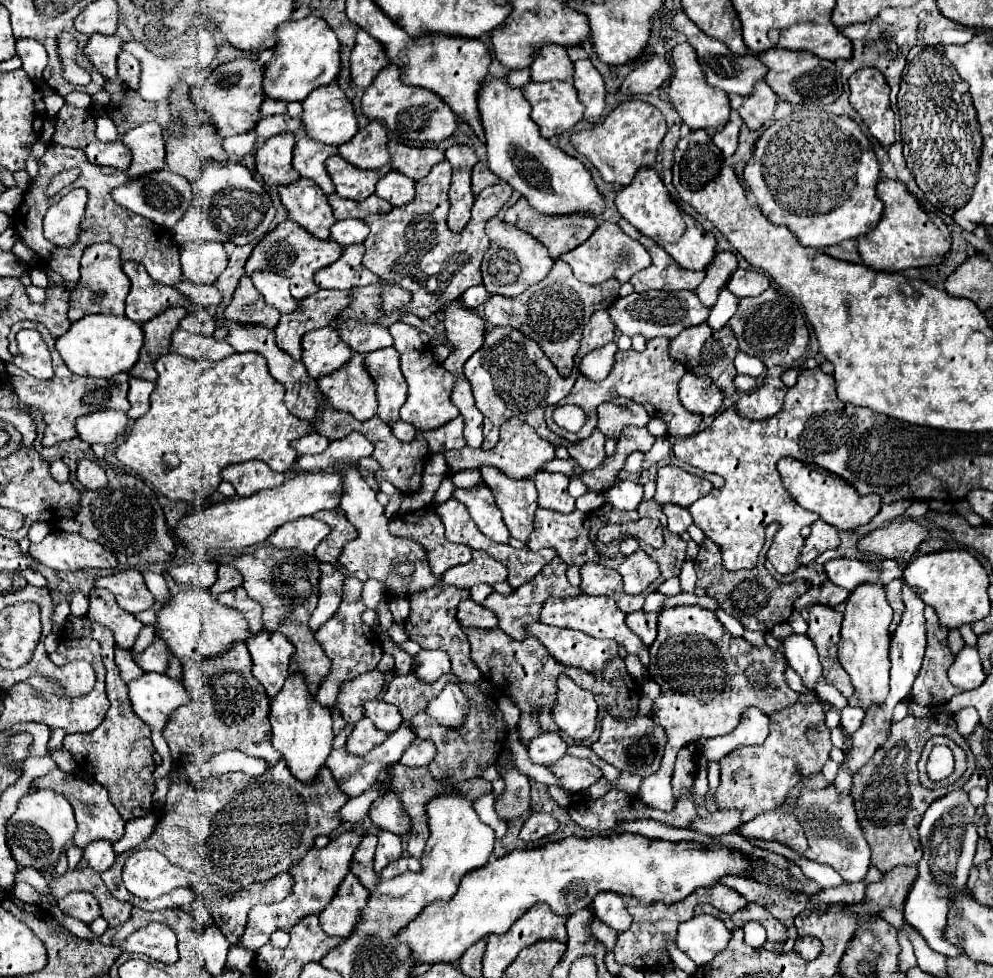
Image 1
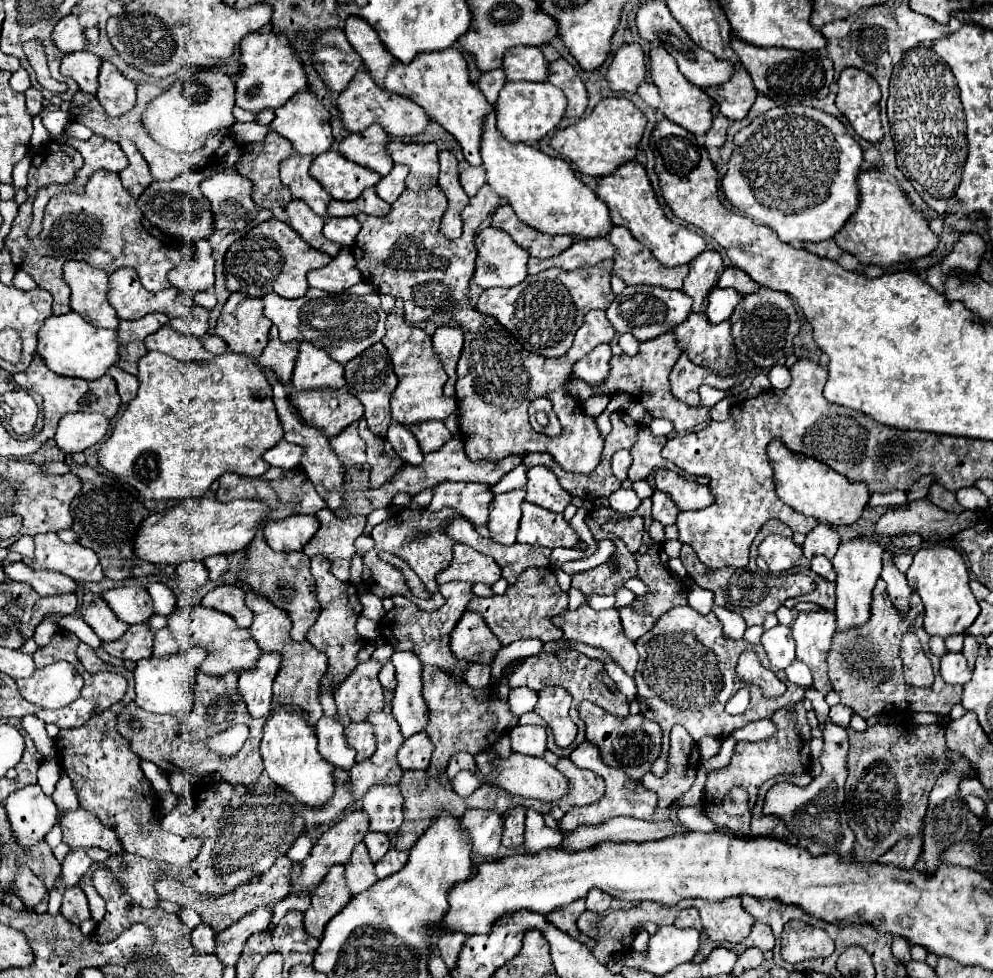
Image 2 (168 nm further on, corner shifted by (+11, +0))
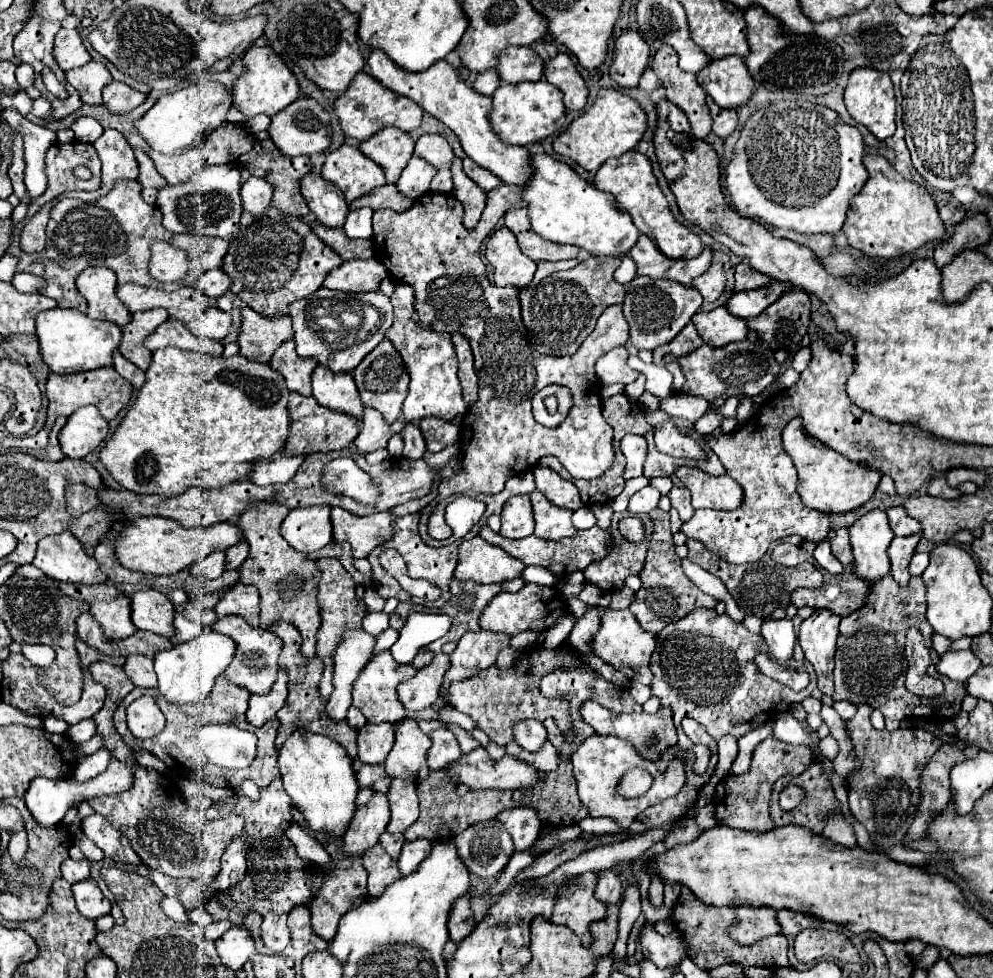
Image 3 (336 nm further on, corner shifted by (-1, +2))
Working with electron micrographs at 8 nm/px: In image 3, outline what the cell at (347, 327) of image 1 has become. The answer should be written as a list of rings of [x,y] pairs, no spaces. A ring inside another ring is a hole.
[[[319,288],[309,298],[297,300],[289,306],[297,354],[301,358],[315,358],[321,366],[331,372],[351,372],[359,366],[359,362],[385,338],[385,332],[393,324],[393,306],[389,296],[381,292],[363,292],[363,294],[347,294],[329,288]],[[365,314],[377,314],[375,322],[365,328]]]

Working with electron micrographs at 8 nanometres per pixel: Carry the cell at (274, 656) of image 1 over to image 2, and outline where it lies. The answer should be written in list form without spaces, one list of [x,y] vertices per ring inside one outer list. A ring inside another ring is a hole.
[[[263,652],[253,672],[239,672],[239,692],[253,718],[269,716],[271,712],[271,684],[281,666],[281,656]]]

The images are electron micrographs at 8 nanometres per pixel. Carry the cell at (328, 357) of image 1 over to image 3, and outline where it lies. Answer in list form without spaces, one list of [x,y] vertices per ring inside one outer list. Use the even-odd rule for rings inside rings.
[[[317,366],[313,372],[313,398],[335,412],[349,414],[357,420],[363,418],[363,402],[351,374],[333,374],[325,366]]]

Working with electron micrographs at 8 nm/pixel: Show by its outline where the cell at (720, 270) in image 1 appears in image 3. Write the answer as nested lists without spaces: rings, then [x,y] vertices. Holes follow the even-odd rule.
[[[715,250],[709,270],[699,278],[695,278],[691,286],[701,292],[703,310],[713,310],[721,304],[725,306],[729,296],[723,296],[723,294],[733,294],[733,268],[731,268],[729,256]]]

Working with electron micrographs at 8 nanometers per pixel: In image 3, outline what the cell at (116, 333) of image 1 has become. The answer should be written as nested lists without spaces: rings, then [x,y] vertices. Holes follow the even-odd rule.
[[[45,310],[37,314],[35,326],[41,360],[49,366],[53,374],[77,374],[111,366],[113,350],[117,350],[121,344],[121,328],[117,324],[107,320],[91,320],[87,314],[81,314],[77,310]]]

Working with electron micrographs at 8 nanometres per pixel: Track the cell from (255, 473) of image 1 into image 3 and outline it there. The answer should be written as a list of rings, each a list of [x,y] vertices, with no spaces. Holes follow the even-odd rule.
[[[259,502],[255,508],[249,508],[239,518],[239,528],[243,530],[245,540],[249,542],[249,556],[239,568],[241,582],[253,584],[261,592],[261,628],[269,630],[269,626],[275,626],[277,622],[285,620],[293,624],[303,638],[301,654],[307,658],[315,656],[315,634],[319,630],[321,618],[317,608],[317,582],[319,582],[319,570],[315,562],[307,560],[305,554],[293,550],[283,536],[279,534],[279,526],[289,514],[287,506],[271,504],[271,502]]]

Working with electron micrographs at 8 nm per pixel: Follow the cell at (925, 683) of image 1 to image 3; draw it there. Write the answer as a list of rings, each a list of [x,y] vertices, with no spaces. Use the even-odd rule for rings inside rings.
[[[891,574],[881,578],[881,582],[875,582],[867,606],[841,618],[835,652],[835,694],[831,698],[835,702],[847,700],[851,704],[869,704],[871,708],[881,710],[889,732],[897,730],[905,718],[955,718],[961,710],[961,698],[967,694],[963,684],[949,682],[943,698],[919,698],[909,694],[903,686],[905,674],[901,668],[905,664],[905,630],[915,626],[925,638],[931,638],[933,630],[927,624],[926,609],[926,586],[921,578],[911,576],[909,586],[897,586]]]

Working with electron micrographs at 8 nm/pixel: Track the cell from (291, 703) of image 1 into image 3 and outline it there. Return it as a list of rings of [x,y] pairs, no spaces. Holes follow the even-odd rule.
[[[295,730],[281,748],[279,770],[285,792],[291,796],[293,808],[303,814],[307,826],[315,832],[327,834],[329,838],[341,840],[353,820],[359,792],[351,758],[347,756],[345,748],[331,738],[313,734],[309,730]]]

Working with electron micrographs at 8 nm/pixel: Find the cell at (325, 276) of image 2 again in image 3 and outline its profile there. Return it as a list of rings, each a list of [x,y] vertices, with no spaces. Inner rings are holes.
[[[377,258],[349,260],[331,270],[323,286],[341,292],[373,292],[379,290],[381,280],[387,276],[389,272],[385,270],[385,266],[381,266]]]

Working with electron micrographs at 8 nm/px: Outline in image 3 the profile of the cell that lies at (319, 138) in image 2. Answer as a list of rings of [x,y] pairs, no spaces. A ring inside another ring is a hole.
[[[299,98],[291,102],[287,108],[283,108],[277,116],[271,118],[271,124],[267,128],[269,138],[281,150],[285,156],[311,156],[317,152],[327,150],[329,146],[329,112],[325,112],[313,98]]]

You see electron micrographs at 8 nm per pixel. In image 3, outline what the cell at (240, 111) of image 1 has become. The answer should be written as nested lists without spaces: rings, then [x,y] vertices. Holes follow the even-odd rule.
[[[217,82],[193,84],[179,92],[163,94],[147,114],[137,122],[137,134],[147,142],[151,150],[161,154],[181,154],[187,148],[201,144],[217,126],[225,122],[225,114],[231,108],[231,94]]]

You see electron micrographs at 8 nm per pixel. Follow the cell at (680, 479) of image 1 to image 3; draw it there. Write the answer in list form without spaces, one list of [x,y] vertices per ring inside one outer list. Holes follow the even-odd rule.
[[[679,468],[677,478],[691,490],[693,508],[715,508],[715,510],[737,510],[743,502],[741,486],[723,474],[719,478],[705,474],[699,468]]]

